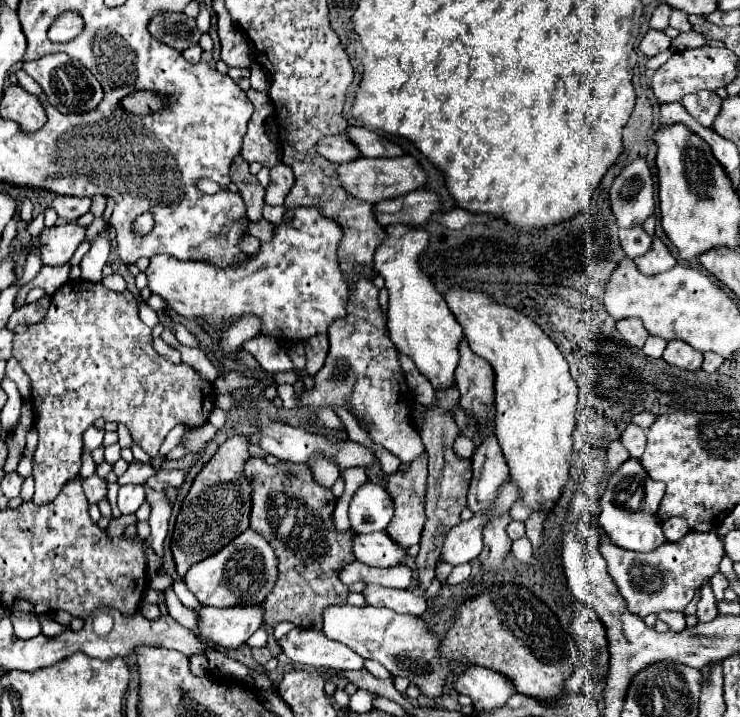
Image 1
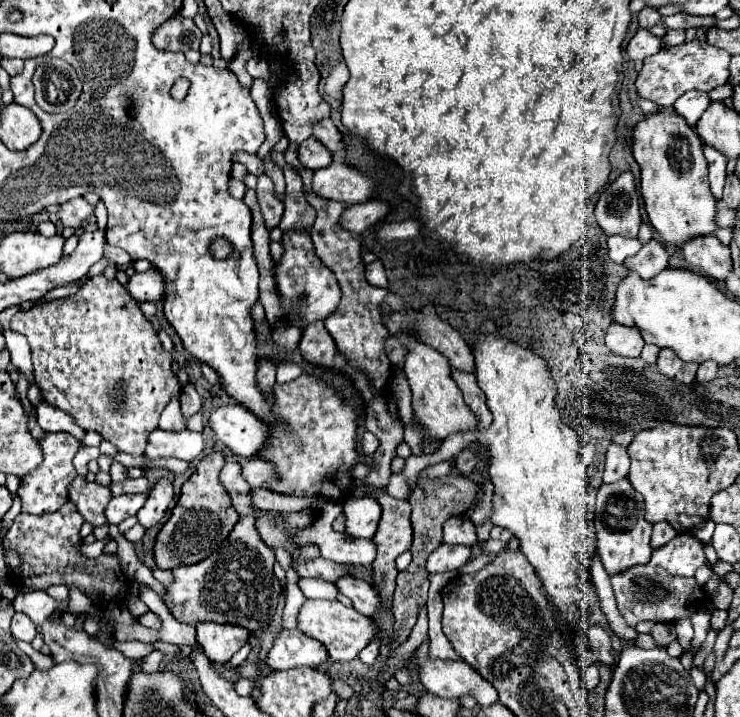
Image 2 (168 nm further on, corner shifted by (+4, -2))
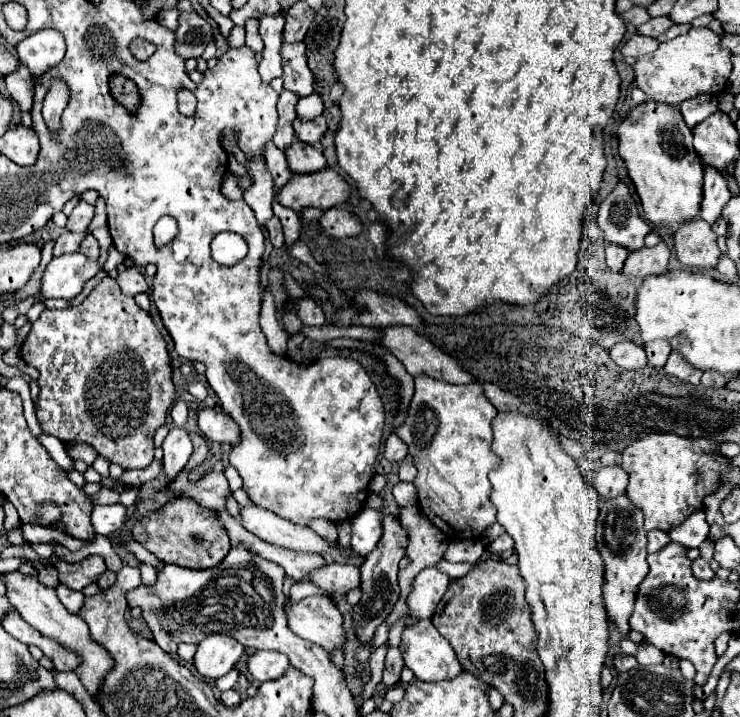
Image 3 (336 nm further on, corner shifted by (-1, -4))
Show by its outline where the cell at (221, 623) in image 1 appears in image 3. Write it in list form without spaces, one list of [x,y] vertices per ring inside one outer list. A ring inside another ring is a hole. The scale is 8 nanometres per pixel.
[[[208,635],[194,653],[194,667],[206,679],[218,679],[226,675],[238,659],[244,655],[244,645],[228,635]]]

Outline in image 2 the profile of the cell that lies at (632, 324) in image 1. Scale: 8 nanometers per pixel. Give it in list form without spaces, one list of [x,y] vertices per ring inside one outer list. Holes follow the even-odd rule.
[[[611,323],[607,329],[607,335],[605,335],[605,345],[609,347],[609,351],[613,351],[617,355],[639,357],[645,341],[643,341],[639,329]]]

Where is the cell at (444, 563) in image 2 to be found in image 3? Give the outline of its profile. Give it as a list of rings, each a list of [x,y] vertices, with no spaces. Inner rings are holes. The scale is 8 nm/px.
[[[426,567],[422,569],[414,581],[412,581],[412,591],[406,597],[406,617],[398,619],[392,629],[390,629],[390,639],[386,641],[386,647],[398,647],[400,645],[400,635],[410,625],[414,619],[430,619],[436,611],[436,605],[444,597],[448,589],[450,577],[436,567]]]

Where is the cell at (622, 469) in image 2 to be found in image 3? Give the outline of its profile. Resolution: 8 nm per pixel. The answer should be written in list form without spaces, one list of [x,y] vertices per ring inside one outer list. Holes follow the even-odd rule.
[[[618,465],[604,467],[600,471],[592,471],[586,475],[588,485],[602,497],[602,499],[614,499],[616,495],[622,495],[626,491],[628,477],[624,475],[624,469]]]

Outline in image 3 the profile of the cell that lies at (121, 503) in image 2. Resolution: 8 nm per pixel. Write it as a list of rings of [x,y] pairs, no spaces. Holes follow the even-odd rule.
[[[96,505],[92,511],[92,527],[96,535],[112,535],[122,529],[126,521],[126,507],[122,505],[108,505],[100,507]]]

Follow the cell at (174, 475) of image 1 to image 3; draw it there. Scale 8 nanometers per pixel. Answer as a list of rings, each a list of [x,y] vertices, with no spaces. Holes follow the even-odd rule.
[[[100,489],[90,499],[92,499],[94,505],[114,505],[114,503],[118,503],[118,493],[116,491],[108,491],[108,489]]]

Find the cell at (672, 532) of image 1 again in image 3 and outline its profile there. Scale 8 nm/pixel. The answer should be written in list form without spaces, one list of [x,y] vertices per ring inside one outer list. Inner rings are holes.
[[[648,531],[648,553],[656,553],[662,547],[666,547],[670,543],[668,533],[664,531]]]

